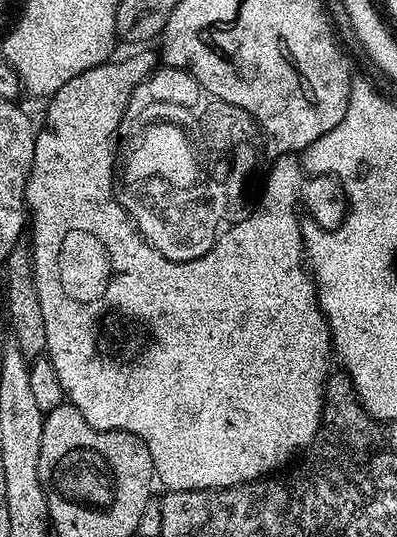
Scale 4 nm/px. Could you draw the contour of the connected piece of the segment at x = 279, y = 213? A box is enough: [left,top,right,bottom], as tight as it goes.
[26,49,334,491]

